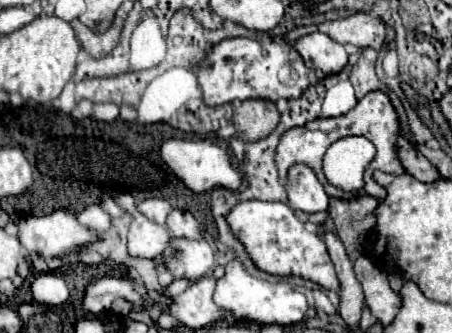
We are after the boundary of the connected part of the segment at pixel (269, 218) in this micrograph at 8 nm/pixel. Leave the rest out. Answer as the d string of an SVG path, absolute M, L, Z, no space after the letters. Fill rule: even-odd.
M240 202L230 212L230 228L238 234L238 240L246 246L254 264L270 274L288 276L296 274L320 284L324 290L340 290L340 282L334 264L328 256L324 240L306 230L304 222L284 202Z

